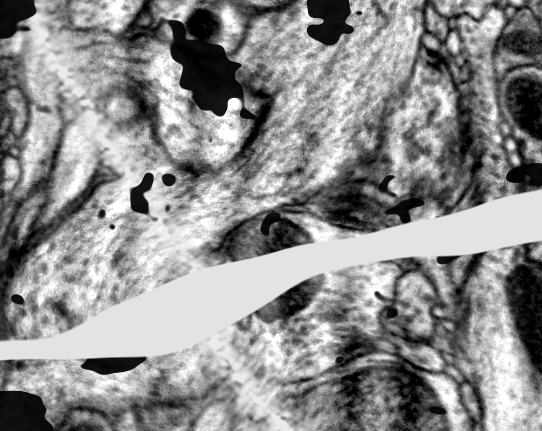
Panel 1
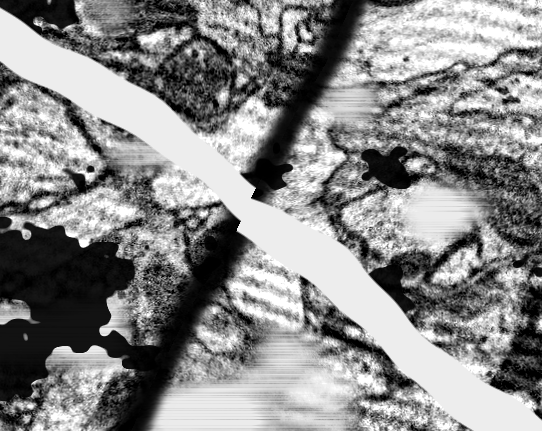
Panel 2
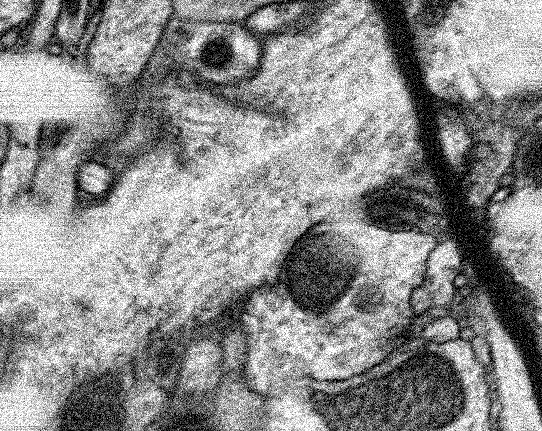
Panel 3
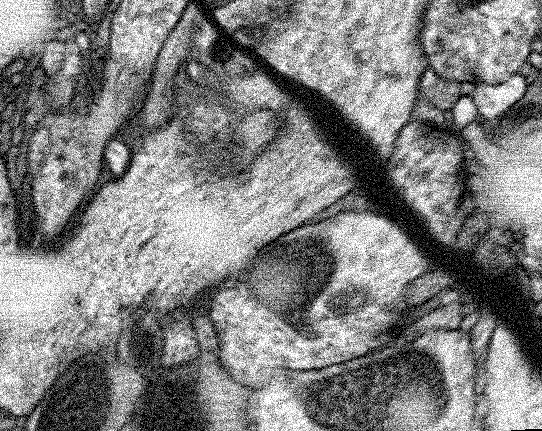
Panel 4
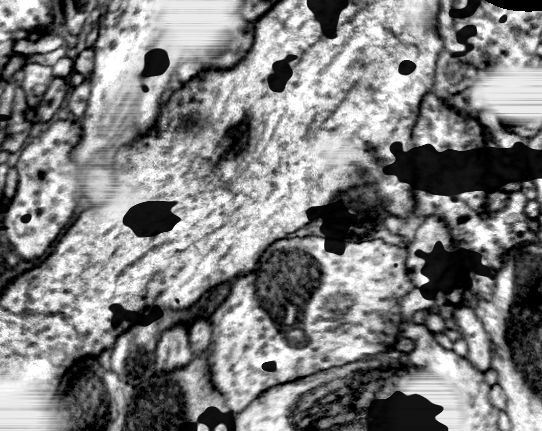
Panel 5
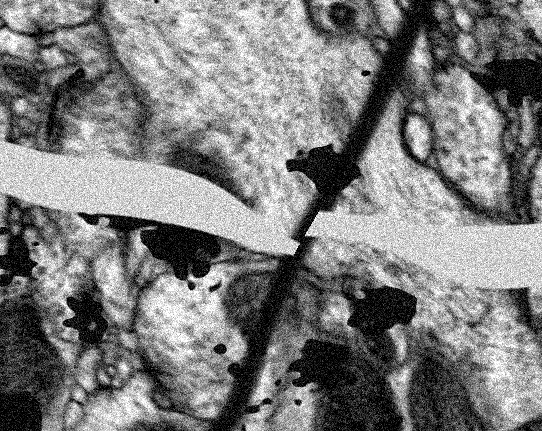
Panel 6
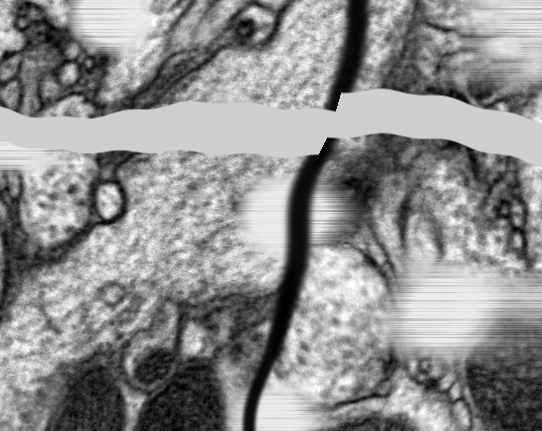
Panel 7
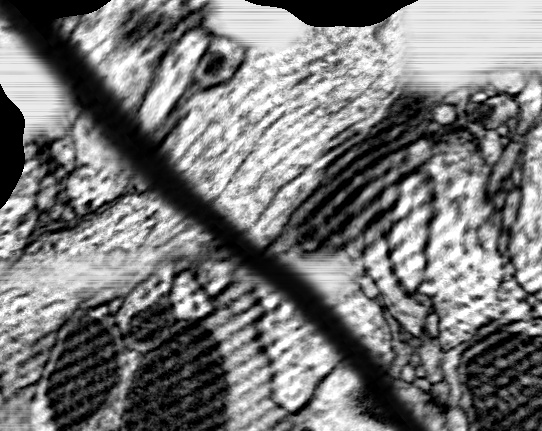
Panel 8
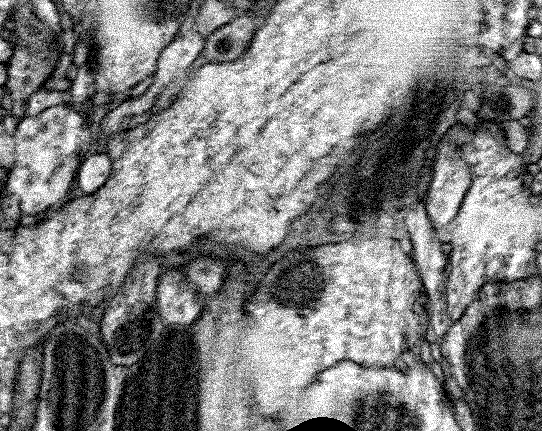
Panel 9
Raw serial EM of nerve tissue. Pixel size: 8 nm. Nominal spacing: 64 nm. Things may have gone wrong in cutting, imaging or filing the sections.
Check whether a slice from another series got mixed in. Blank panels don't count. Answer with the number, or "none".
2

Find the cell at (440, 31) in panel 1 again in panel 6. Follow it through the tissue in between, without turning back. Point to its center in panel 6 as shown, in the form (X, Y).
(87, 44)

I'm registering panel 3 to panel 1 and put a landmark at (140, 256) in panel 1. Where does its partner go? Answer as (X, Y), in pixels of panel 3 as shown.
(177, 275)

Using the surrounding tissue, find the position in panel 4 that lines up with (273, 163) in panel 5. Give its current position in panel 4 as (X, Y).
(307, 136)

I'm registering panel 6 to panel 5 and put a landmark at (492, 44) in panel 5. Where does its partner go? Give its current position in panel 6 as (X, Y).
(39, 4)

